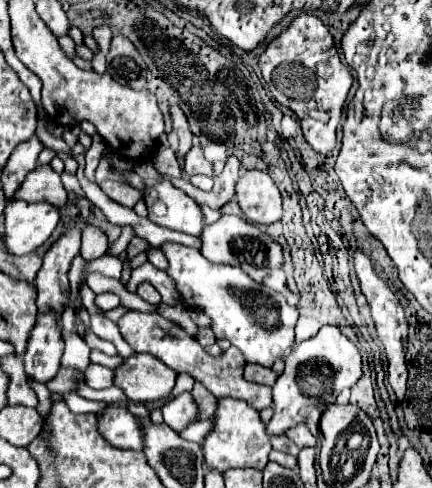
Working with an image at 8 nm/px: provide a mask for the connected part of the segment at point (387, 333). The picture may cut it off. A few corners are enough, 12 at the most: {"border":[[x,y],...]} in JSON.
{"border":[[370,258],[354,268],[386,348],[386,374],[398,402],[406,394],[408,320]]}

